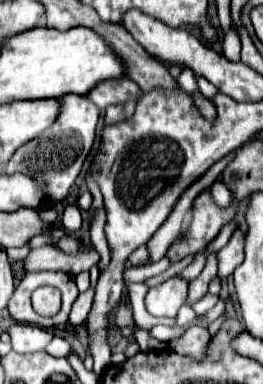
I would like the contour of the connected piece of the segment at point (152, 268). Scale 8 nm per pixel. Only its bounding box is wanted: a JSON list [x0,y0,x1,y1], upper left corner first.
[124,257,172,283]

